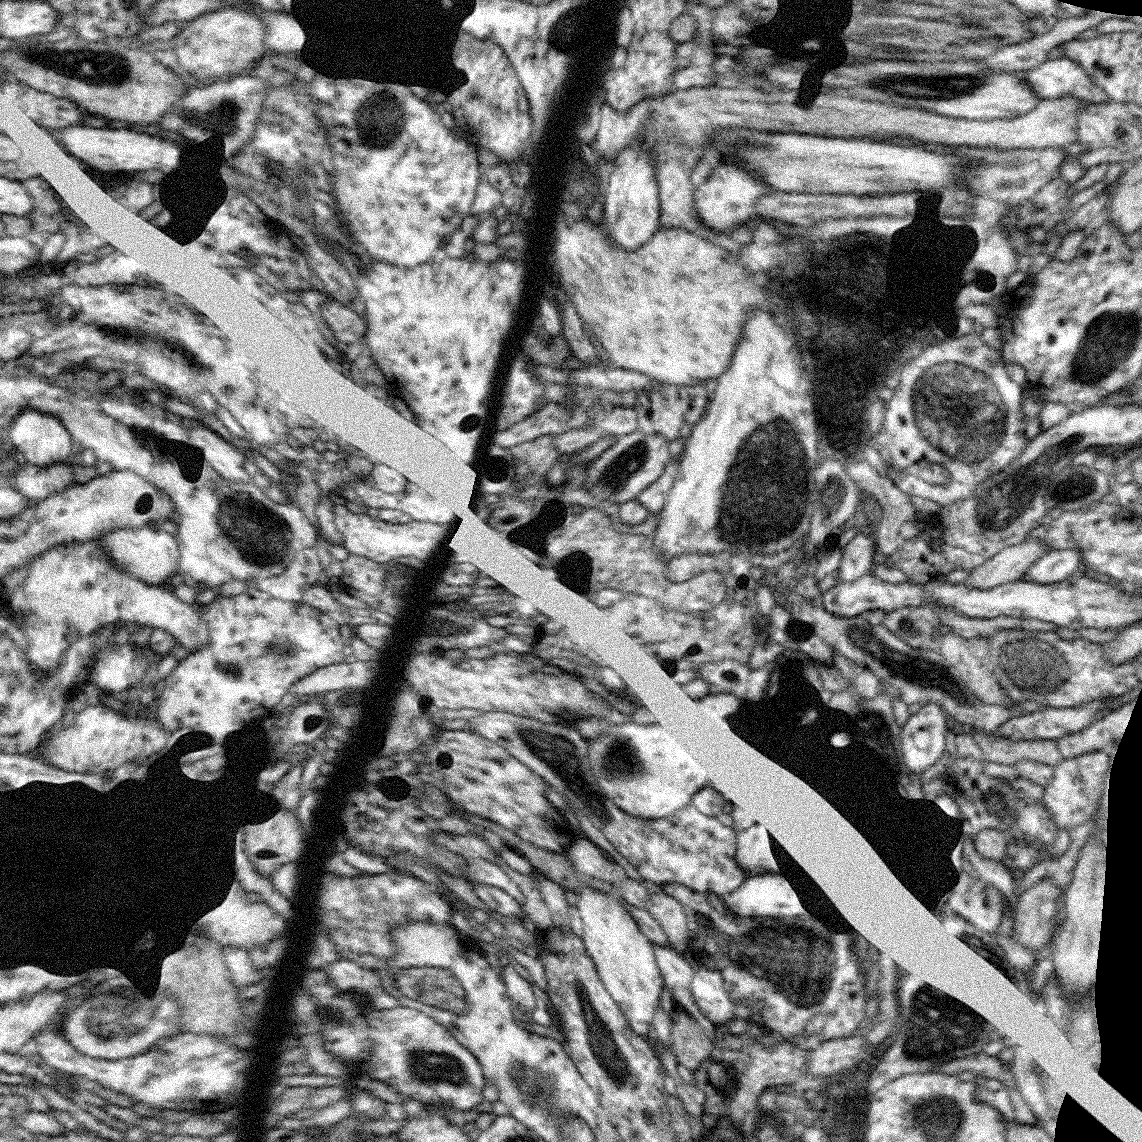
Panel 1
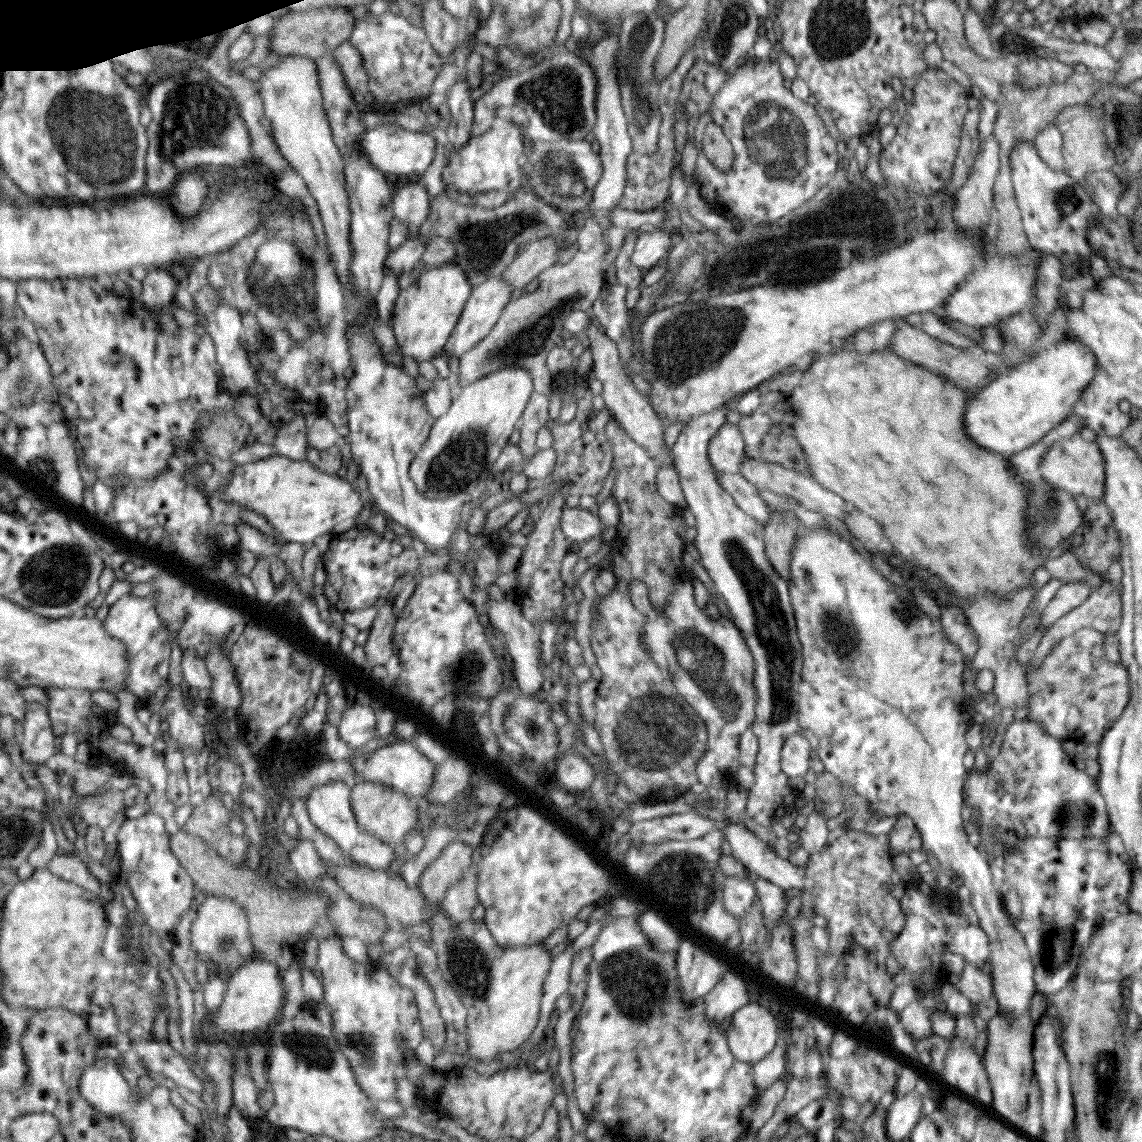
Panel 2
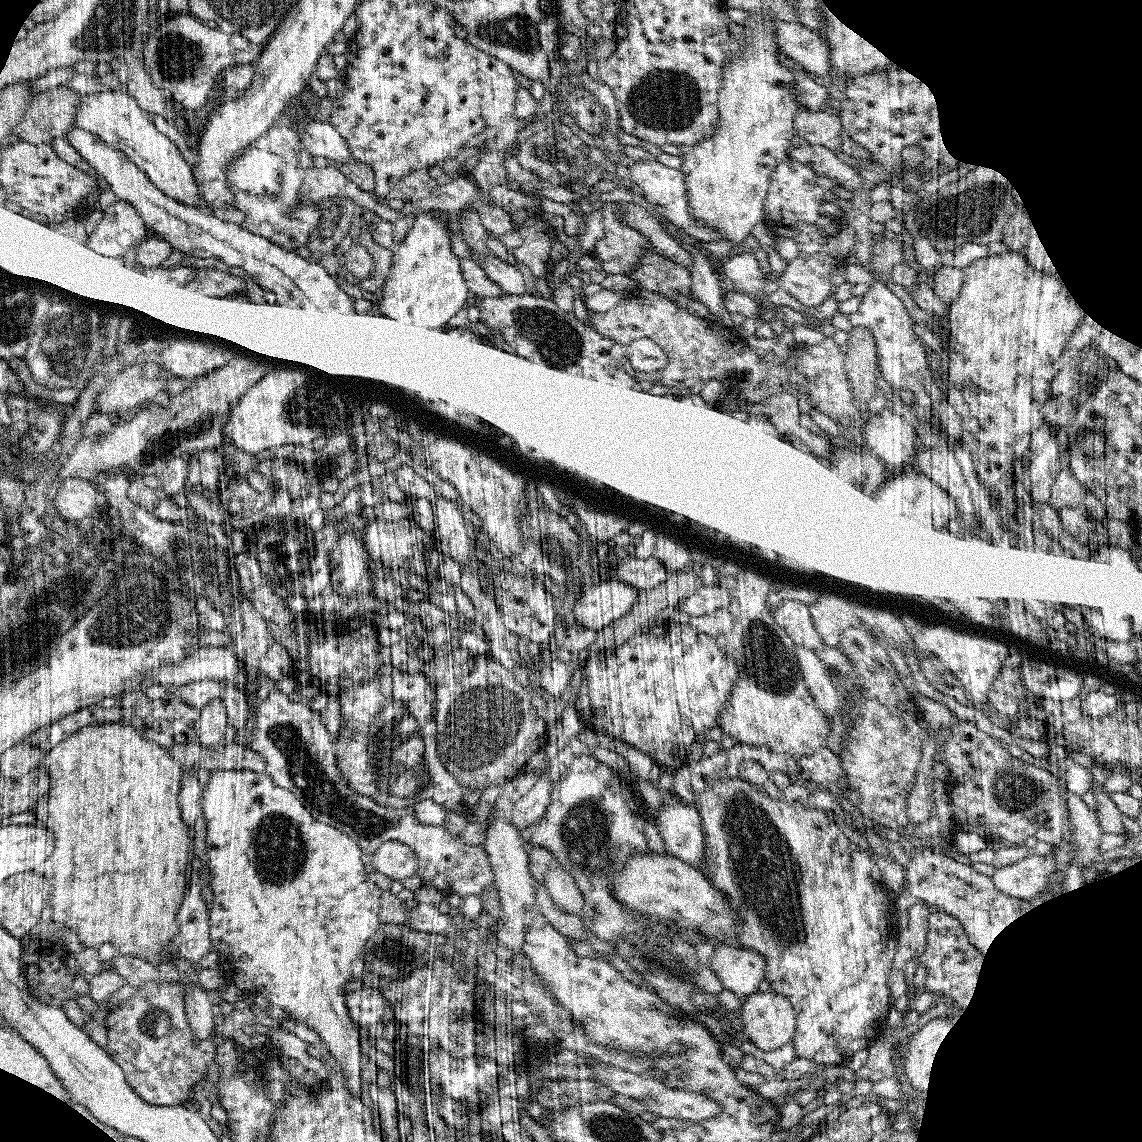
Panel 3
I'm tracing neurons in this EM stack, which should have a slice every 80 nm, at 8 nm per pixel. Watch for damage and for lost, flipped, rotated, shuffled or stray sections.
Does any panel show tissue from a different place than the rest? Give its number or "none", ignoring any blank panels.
none

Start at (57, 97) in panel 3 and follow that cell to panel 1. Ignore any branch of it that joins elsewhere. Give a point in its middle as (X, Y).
(1033, 918)

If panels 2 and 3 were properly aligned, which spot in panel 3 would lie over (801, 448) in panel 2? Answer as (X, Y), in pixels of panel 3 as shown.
(168, 747)

